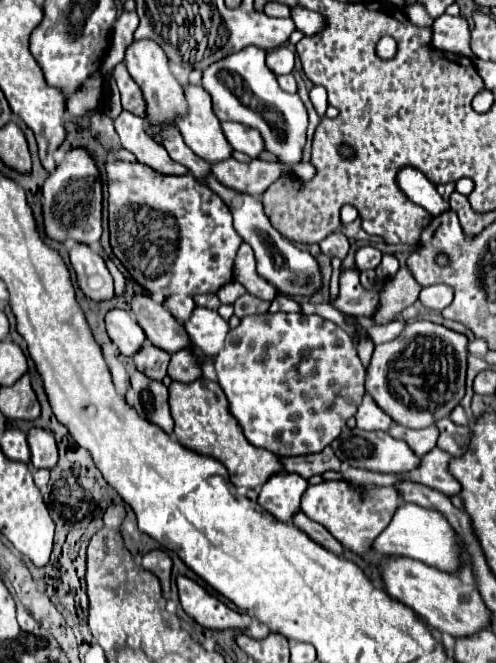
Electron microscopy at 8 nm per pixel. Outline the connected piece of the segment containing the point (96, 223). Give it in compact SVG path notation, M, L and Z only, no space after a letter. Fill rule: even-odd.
M86 148L70 150L58 168L48 176L44 188L44 224L46 236L54 240L82 240L84 244L98 246L102 236L102 176L94 156Z

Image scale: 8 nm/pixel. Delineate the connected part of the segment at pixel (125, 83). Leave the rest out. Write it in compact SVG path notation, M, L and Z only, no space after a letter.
M124 62L114 66L112 76L116 78L116 84L120 88L120 97L123 110L128 110L136 116L140 116L142 120L146 120L146 100L142 96L140 86L132 80L132 76L128 74Z

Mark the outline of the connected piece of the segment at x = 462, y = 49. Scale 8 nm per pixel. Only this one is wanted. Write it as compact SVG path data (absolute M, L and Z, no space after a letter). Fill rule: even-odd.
M442 14L432 24L432 46L438 50L474 58L470 52L470 30L462 16Z

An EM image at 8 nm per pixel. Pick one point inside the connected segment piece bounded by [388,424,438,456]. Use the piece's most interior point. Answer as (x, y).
(421, 441)

